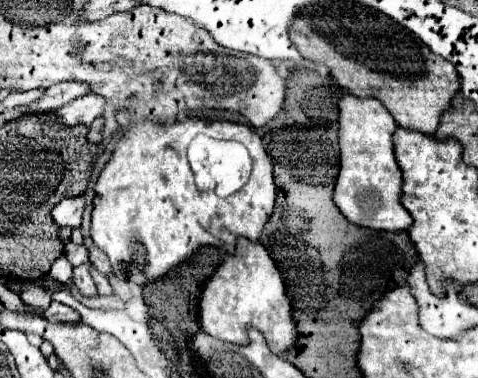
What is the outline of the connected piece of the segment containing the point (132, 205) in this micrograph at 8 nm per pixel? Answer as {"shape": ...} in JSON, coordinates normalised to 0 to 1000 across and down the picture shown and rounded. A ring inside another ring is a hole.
{"shape":[[[402,312],[389,323],[356,328],[356,333],[322,328],[310,317],[276,333],[247,376],[247,392],[238,392],[238,418],[218,439],[197,503],[201,503],[201,524],[197,524],[197,556],[192,556],[188,624],[197,646],[213,667],[222,667],[222,677],[230,683],[238,730],[247,730],[251,741],[272,741],[293,757],[310,757],[343,735],[356,714],[397,688],[410,667],[418,667],[431,651],[439,656],[452,651],[456,661],[490,672],[494,635],[502,624],[527,640],[540,640],[573,556],[577,513],[582,513],[573,466],[569,466],[569,423],[556,407],[548,370],[536,349],[527,349],[510,328],[431,323],[431,317],[402,317]],[[410,354],[435,354],[444,365],[464,365],[464,370],[498,370],[519,392],[531,423],[531,450],[510,503],[494,508],[481,524],[456,524],[448,508],[418,508],[410,497],[402,439],[397,439],[397,423],[389,418],[389,392],[397,392],[397,376]]]}

